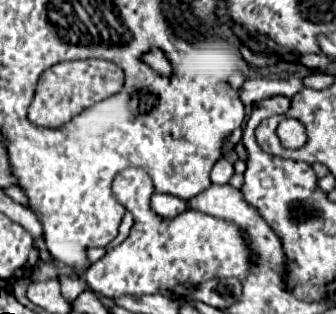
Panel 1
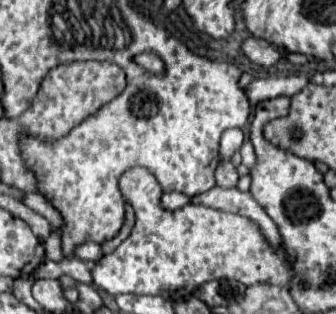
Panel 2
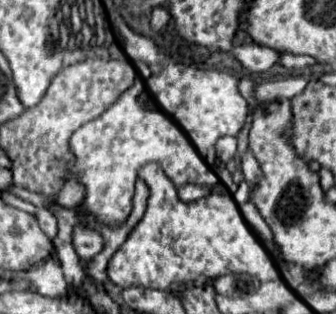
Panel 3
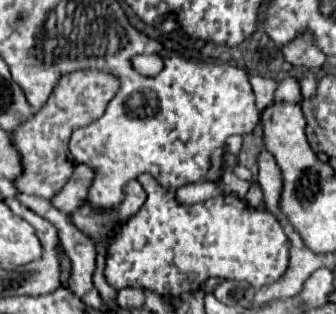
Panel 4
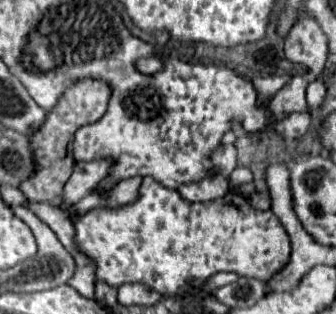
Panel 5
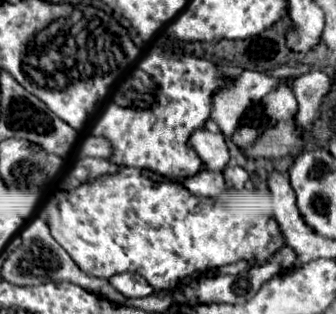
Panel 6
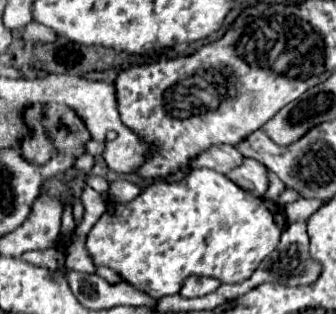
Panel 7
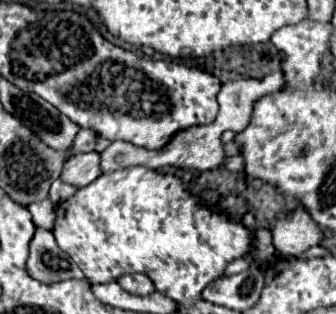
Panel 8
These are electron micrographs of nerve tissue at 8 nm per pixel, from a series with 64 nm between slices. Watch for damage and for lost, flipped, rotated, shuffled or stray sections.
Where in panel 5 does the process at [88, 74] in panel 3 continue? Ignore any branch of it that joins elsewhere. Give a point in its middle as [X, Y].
[86, 102]

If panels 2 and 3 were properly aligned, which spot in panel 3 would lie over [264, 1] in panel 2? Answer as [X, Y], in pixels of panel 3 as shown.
[257, 5]

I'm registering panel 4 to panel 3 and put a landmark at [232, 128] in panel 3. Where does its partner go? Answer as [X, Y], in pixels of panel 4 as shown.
[240, 123]

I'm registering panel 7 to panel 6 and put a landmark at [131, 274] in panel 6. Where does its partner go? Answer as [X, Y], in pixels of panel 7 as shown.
[197, 280]

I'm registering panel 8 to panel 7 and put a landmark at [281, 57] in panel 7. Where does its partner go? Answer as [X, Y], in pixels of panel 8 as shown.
[54, 57]

